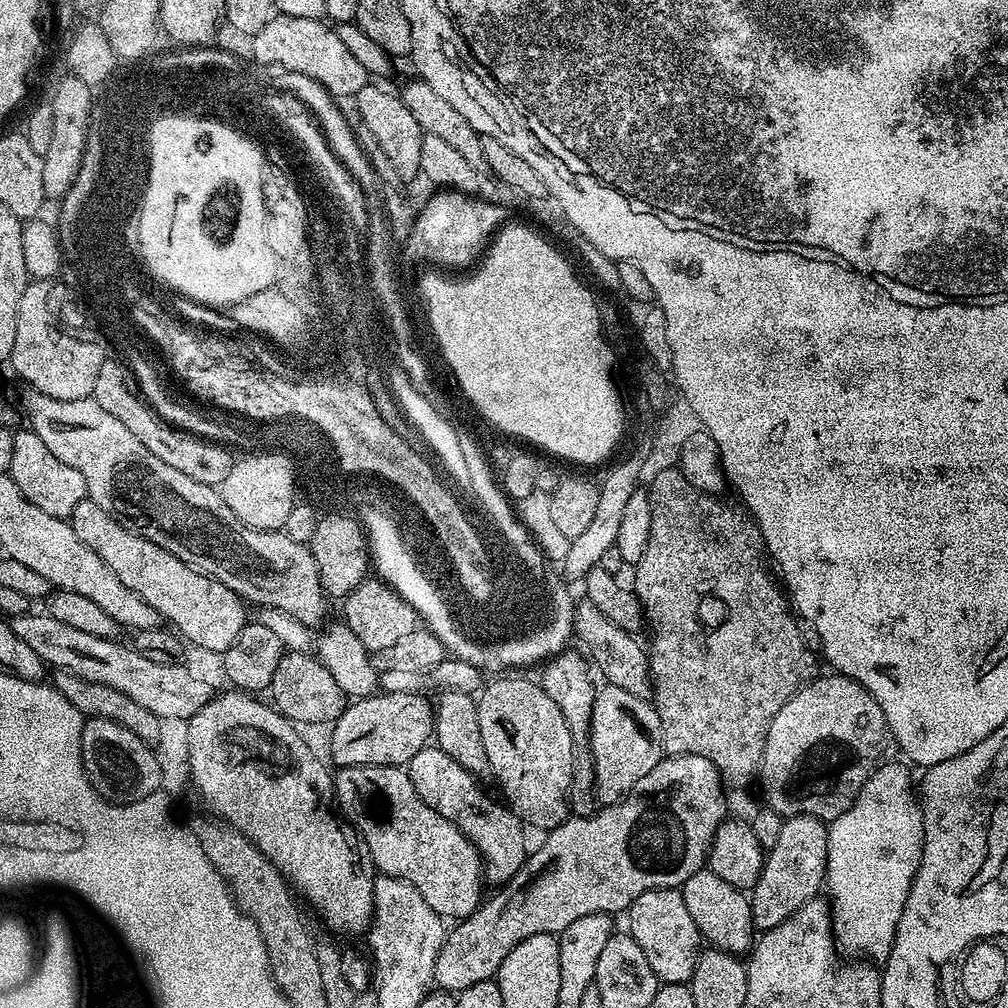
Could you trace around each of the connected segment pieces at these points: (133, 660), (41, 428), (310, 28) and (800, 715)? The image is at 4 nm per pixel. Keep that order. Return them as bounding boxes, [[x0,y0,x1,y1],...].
[[10,610,214,722],[18,390,329,626],[250,14,370,98],[758,674,898,822]]

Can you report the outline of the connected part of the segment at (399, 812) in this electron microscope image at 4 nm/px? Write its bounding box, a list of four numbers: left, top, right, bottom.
[333,764,480,920]

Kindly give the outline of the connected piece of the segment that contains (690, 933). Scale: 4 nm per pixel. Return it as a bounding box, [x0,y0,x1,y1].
[626,888,702,984]

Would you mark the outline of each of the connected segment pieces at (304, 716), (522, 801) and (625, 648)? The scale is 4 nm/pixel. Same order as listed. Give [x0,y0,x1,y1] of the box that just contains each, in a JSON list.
[[270,651,346,726],[476,678,578,830],[575,598,652,699]]

